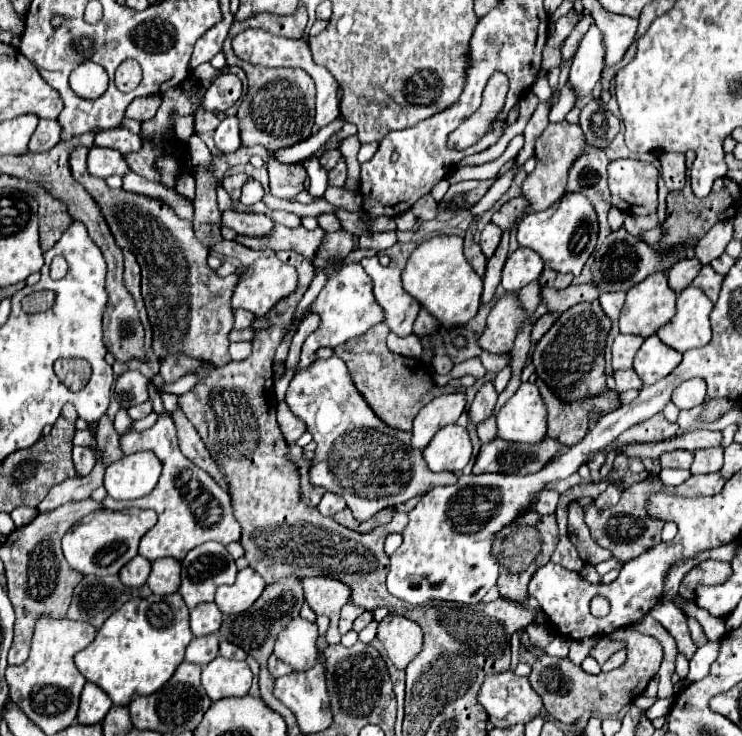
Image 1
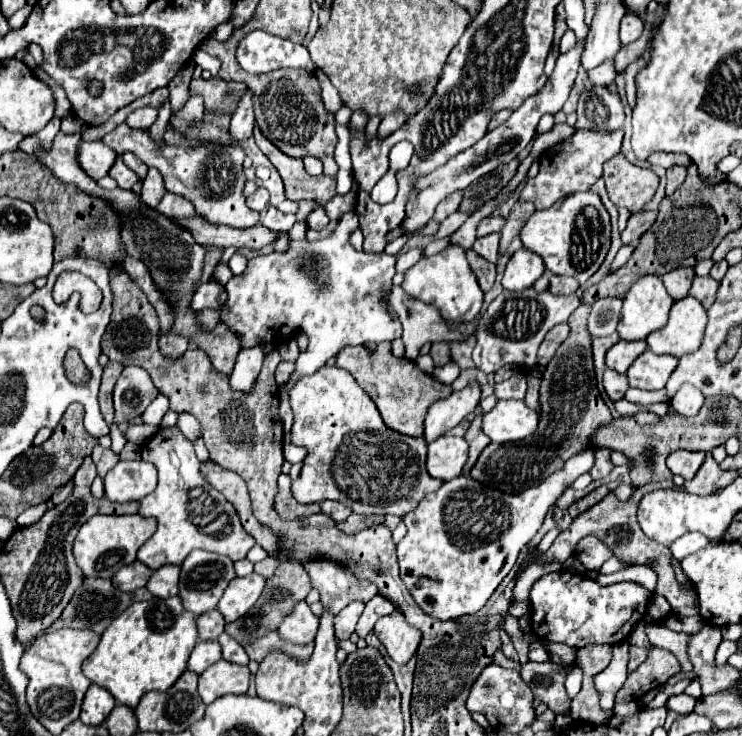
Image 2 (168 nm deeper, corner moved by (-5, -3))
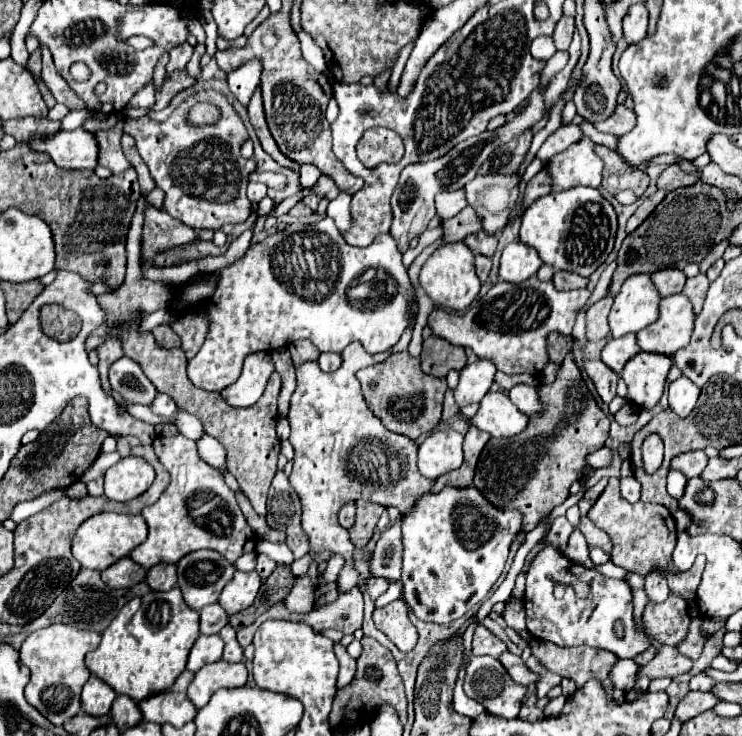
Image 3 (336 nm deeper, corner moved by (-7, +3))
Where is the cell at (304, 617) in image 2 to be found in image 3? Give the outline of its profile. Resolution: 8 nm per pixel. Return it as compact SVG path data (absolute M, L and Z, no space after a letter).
M308 574L300 576L286 596L286 606L290 608L290 612L310 612L310 608L314 606L314 590L316 588L312 584L312 578Z

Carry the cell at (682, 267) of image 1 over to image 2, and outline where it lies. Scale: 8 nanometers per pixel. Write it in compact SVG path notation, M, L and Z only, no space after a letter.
M676 268L676 270L668 272L668 274L664 274L662 280L664 280L664 286L666 286L668 294L674 300L686 298L688 292L690 292L692 280L694 280L694 268Z

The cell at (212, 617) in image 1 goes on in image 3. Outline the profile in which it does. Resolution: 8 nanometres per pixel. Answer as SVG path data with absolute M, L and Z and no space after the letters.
M212 604L210 608L202 608L200 612L200 634L218 634L228 624L228 614L220 604Z

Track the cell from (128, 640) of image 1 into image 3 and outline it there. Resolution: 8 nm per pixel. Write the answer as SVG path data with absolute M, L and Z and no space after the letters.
M174 586L168 592L148 592L146 596L132 598L128 604L122 606L122 612L118 612L118 616L112 620L112 624L104 630L100 646L86 656L86 666L94 676L98 676L106 684L110 684L116 694L126 694L132 700L140 702L146 696L164 692L166 688L170 688L176 682L176 678L186 668L188 652L194 646L198 636L200 636L198 612L194 612L192 608L186 606L178 586Z

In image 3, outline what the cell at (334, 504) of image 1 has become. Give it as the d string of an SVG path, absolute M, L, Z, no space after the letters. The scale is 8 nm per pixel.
M350 502L346 504L340 514L338 514L338 520L340 520L340 526L342 528L352 528L354 526L354 520L356 520L356 506Z

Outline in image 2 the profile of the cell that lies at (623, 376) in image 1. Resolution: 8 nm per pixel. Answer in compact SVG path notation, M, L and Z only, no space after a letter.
M606 368L606 372L604 372L604 388L606 388L606 392L608 392L608 396L612 400L620 400L620 398L624 398L624 394L628 390L628 376Z

